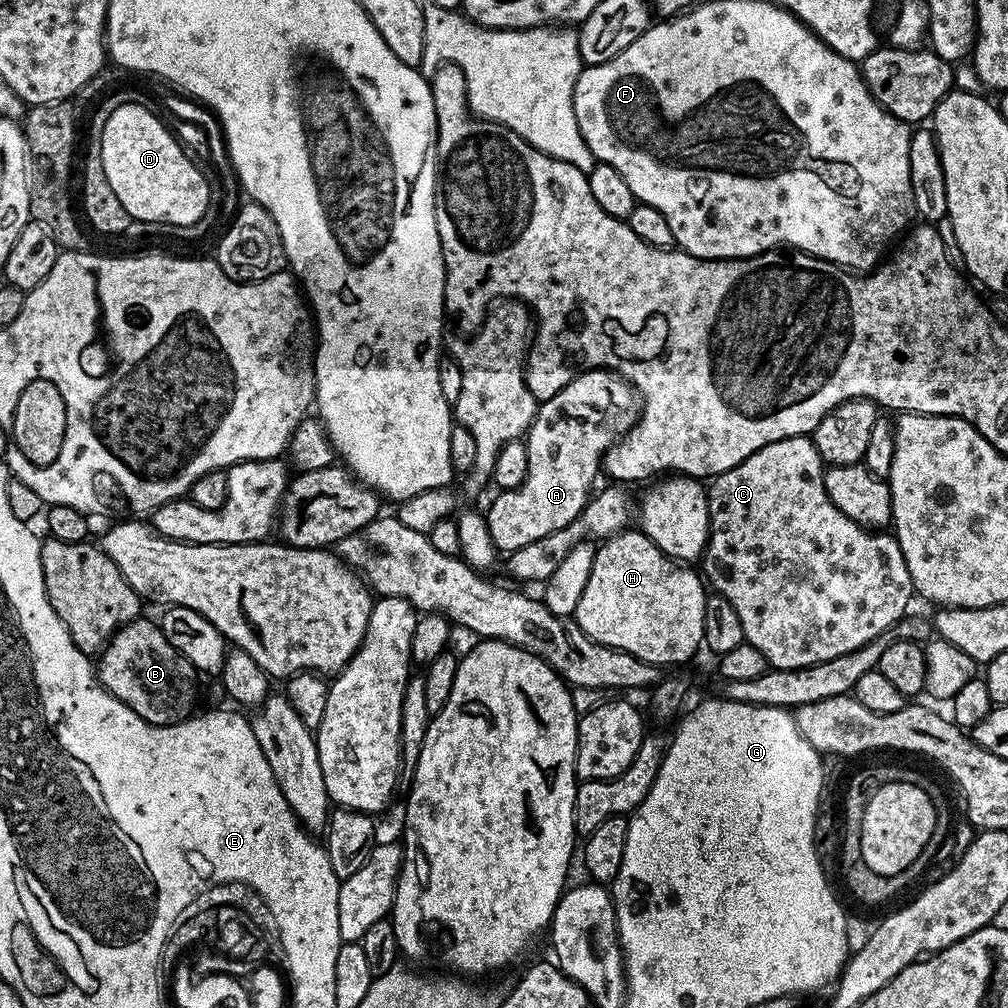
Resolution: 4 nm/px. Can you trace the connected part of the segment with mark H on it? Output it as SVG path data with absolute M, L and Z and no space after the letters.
M625 530L618 533L617 536L611 536L609 540L603 541L603 543L596 548L594 570L590 570L590 582L586 582L586 590L582 590L582 598L578 601L578 606L574 613L576 625L578 625L594 642L634 654L634 658L642 658L647 664L654 664L657 666L665 666L664 664L674 664L672 666L687 665L687 660L690 659L696 651L701 651L704 642L702 614L706 614L706 602L708 601L705 581L702 579L699 571L696 571L697 573L691 572L691 570L688 569L691 567L673 560L672 557L667 556L661 548L654 546L654 542L643 530L632 531L633 530Z

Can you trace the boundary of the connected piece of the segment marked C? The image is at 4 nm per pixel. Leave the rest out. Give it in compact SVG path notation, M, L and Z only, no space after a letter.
M795 436L762 446L762 450L738 462L738 466L715 477L708 488L710 530L708 531L708 544L704 547L702 557L703 575L711 591L715 595L726 598L726 602L734 606L734 611L742 621L745 641L750 646L754 646L754 650L762 650L762 654L768 659L773 669L813 667L818 663L828 662L844 654L850 654L852 651L858 651L860 647L865 647L879 635L895 629L896 625L905 618L908 603L911 602L912 596L914 597L910 570L906 566L906 558L902 558L902 550L898 546L895 535L885 534L880 530L869 531L858 522L846 518L846 514L842 514L842 510L838 510L838 506L834 506L834 502L830 502L826 494L825 471L826 465L821 460L818 450L812 445L811 439L808 436Z

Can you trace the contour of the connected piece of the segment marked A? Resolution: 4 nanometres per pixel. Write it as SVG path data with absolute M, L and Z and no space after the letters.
M593 368L573 375L572 380L561 392L553 392L548 400L539 405L536 417L526 433L528 445L528 473L518 487L509 488L499 493L500 497L486 509L490 538L497 553L507 554L522 546L530 546L537 538L562 530L578 518L580 511L586 507L593 491L592 483L602 472L605 452L627 436L629 430L640 419L640 401L635 388L616 373L603 368Z

